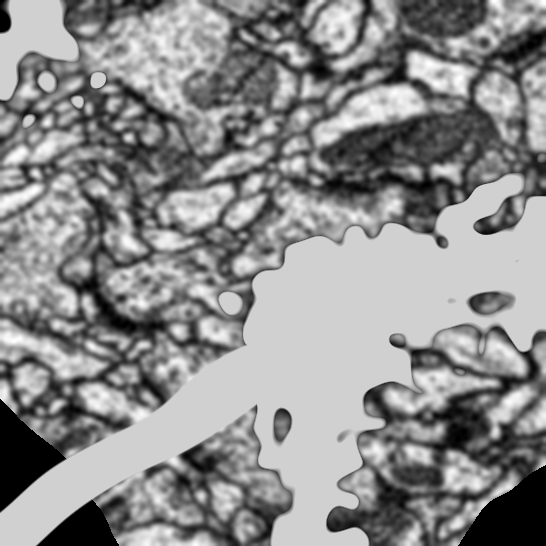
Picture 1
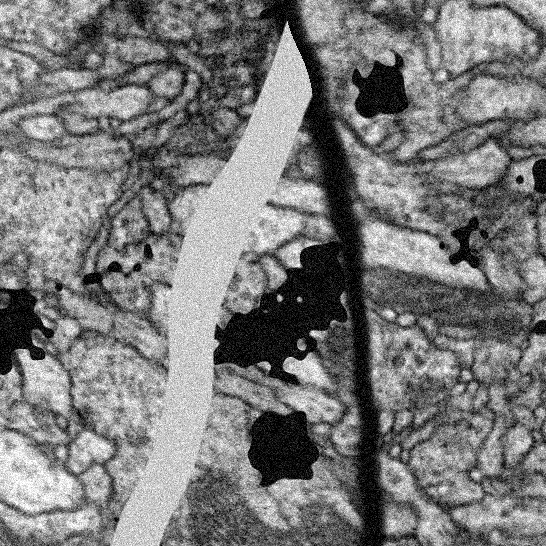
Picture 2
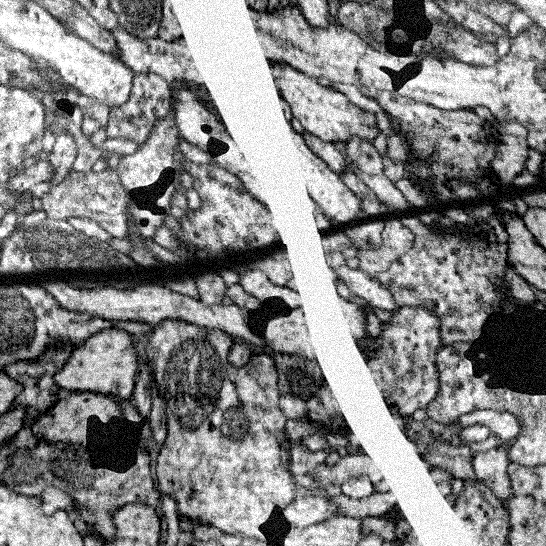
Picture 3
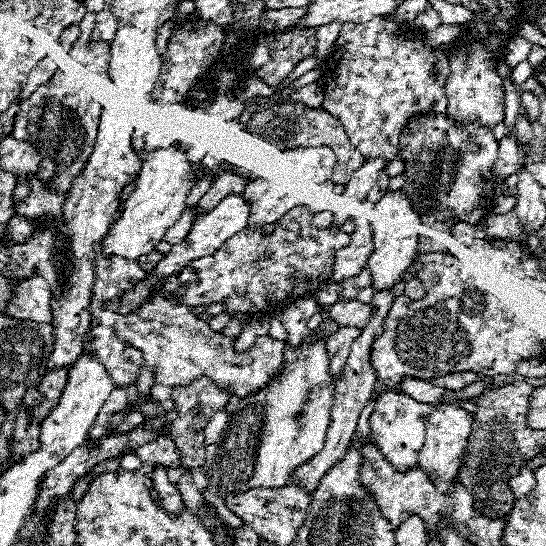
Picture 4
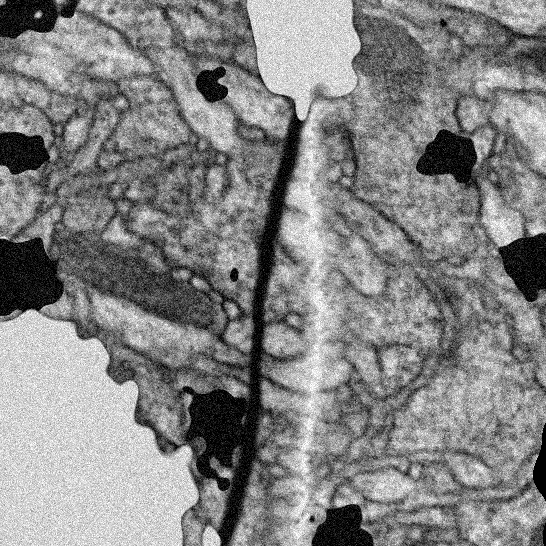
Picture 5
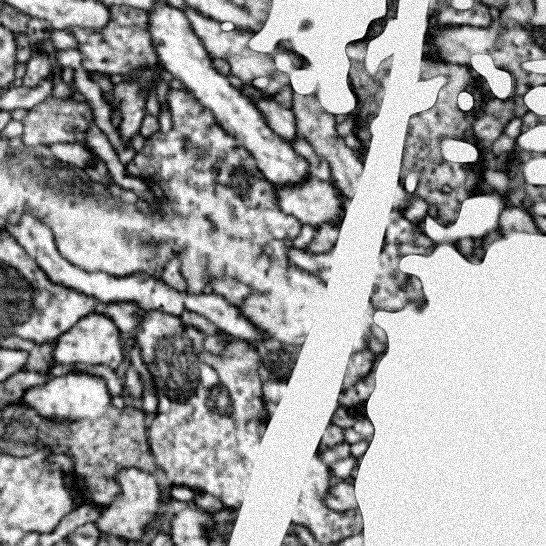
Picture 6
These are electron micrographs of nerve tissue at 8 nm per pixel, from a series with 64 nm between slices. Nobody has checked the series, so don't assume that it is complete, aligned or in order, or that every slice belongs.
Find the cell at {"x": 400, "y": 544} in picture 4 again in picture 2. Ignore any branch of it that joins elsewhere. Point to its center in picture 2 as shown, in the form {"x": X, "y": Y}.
{"x": 545, "y": 130}

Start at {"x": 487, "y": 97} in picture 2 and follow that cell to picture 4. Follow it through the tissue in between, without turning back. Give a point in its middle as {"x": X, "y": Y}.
{"x": 449, "y": 426}

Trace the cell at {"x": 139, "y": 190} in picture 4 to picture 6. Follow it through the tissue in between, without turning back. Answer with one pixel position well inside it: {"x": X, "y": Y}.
{"x": 267, "y": 64}

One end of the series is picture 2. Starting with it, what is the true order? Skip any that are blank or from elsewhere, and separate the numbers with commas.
2, 5, 1, 6, 3, 4

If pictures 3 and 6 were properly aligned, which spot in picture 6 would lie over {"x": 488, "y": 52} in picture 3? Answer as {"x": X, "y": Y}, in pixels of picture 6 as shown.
{"x": 480, "y": 13}

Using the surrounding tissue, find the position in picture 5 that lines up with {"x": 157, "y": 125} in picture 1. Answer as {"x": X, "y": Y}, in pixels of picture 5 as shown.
{"x": 280, "y": 459}

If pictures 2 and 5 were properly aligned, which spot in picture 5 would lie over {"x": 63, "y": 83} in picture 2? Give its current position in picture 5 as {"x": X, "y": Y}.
{"x": 447, "y": 514}

